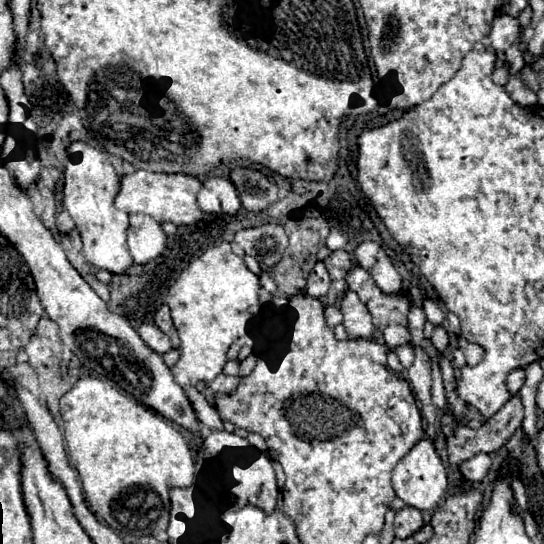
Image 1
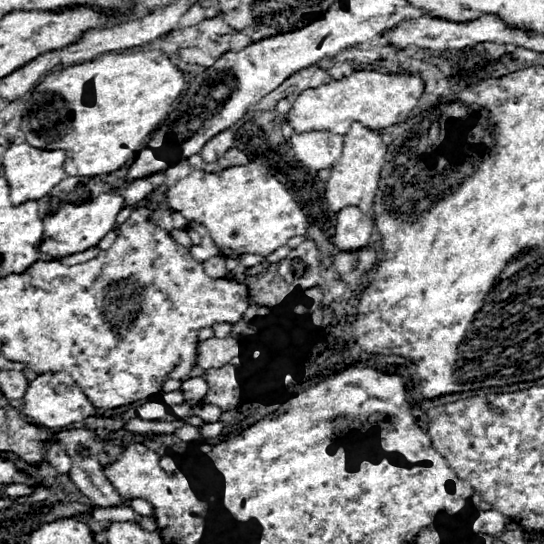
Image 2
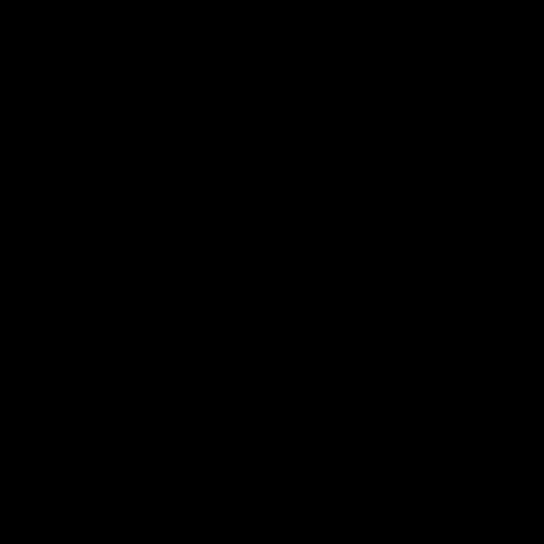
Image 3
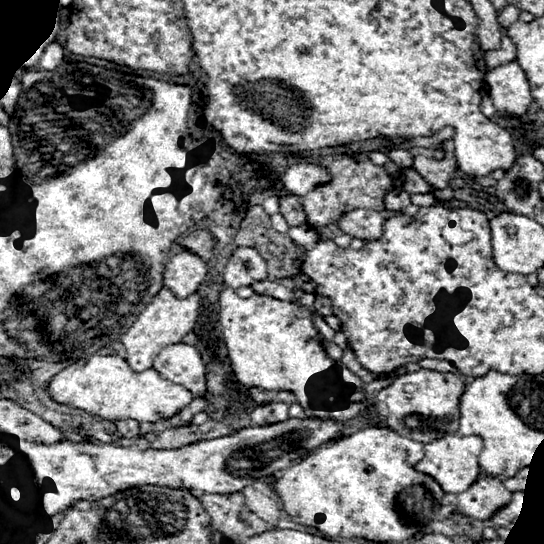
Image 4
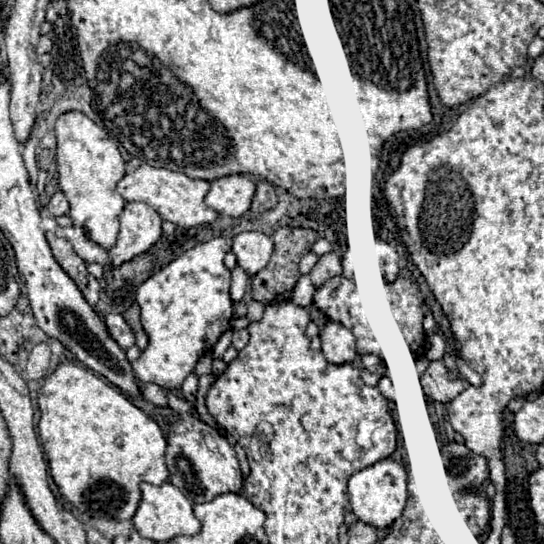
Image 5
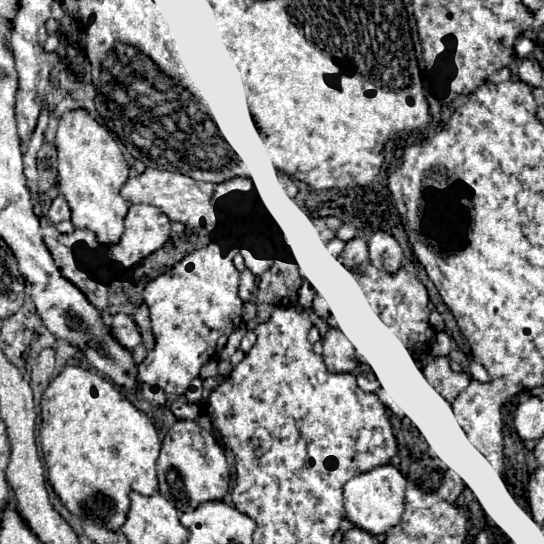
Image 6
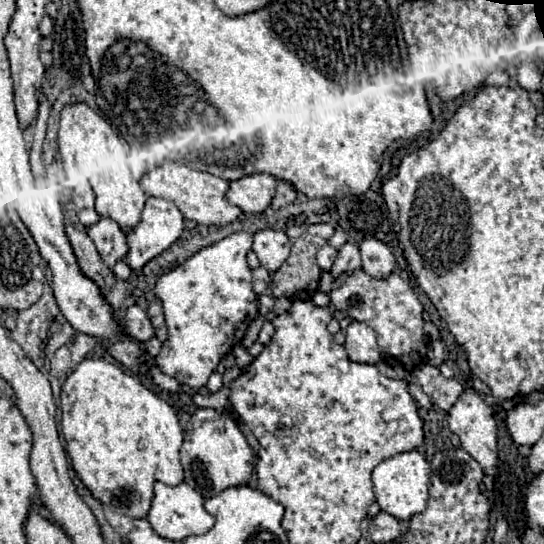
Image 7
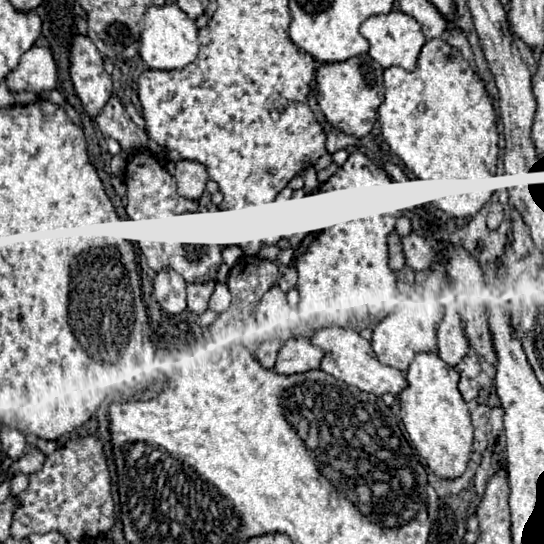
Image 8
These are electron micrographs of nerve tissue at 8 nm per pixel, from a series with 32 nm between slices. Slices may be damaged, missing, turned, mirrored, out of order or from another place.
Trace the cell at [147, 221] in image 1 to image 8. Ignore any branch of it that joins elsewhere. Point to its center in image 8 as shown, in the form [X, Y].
[394, 341]

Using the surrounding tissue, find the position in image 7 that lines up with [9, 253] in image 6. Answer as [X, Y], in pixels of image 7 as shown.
[32, 241]

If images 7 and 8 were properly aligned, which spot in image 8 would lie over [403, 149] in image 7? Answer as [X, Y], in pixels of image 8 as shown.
[146, 390]

